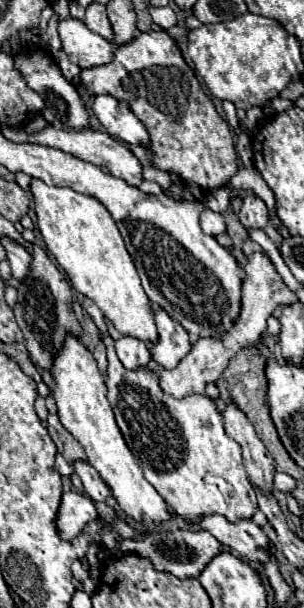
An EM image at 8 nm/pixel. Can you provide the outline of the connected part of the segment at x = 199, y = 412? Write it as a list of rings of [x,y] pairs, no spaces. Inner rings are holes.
[[[107,335],[105,339],[107,345],[107,399],[113,407],[115,421],[123,433],[123,439],[131,453],[137,457],[145,479],[159,491],[159,495],[191,523],[197,523],[201,515],[225,515],[229,521],[239,521],[239,519],[249,519],[255,509],[257,509],[257,497],[253,491],[253,485],[247,479],[245,467],[243,467],[243,457],[241,457],[241,447],[227,437],[223,429],[223,415],[215,407],[213,399],[207,395],[189,395],[185,399],[173,399],[159,387],[159,375],[151,369],[139,367],[139,369],[125,369],[113,349],[113,339]]]

